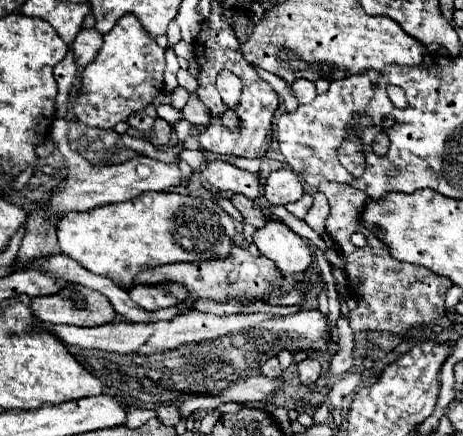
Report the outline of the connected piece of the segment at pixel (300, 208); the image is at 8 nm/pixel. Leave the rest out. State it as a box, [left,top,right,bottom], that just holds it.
[285,193,313,219]

